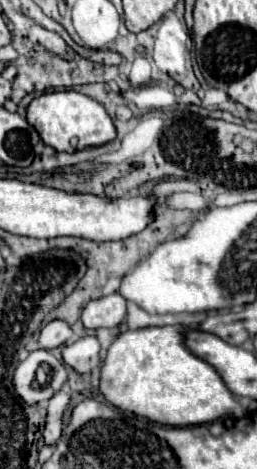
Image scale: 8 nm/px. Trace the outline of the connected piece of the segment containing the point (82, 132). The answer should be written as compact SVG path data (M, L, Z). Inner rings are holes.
M73 89L69 91L55 91L45 93L37 99L33 99L27 107L27 121L33 125L43 139L45 145L53 147L55 151L75 153L79 149L87 147L99 147L115 139L115 125L103 105L89 99L87 95L81 95Z

